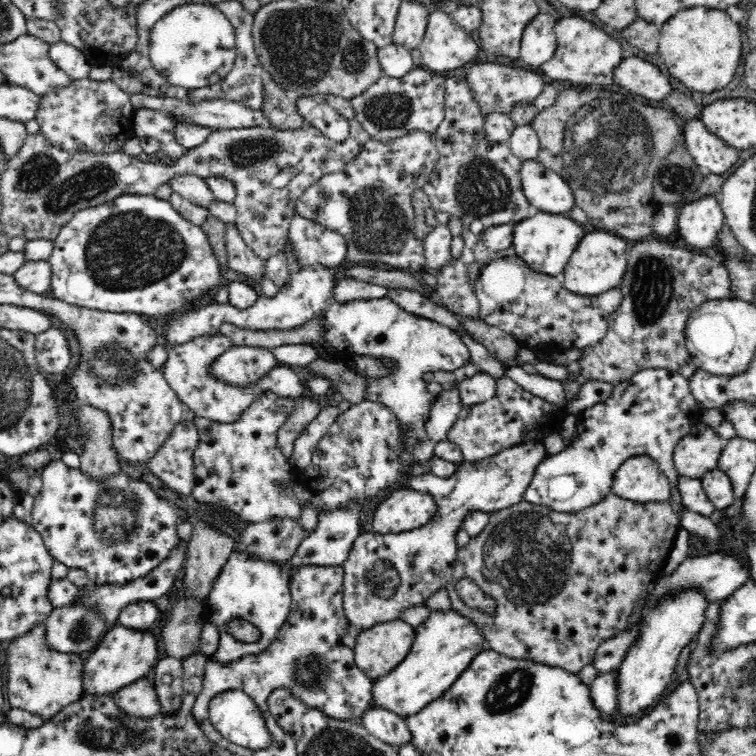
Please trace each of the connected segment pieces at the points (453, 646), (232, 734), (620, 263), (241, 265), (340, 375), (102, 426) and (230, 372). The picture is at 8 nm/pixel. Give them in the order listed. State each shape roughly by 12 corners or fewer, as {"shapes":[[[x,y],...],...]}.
{"shapes":[[[454,608],[430,609],[373,704],[400,716],[442,696],[490,648]],[[243,690],[208,703],[220,736],[250,750],[272,746],[261,710]],[[589,230],[563,286],[598,296],[622,285],[630,242]],[[224,223],[228,271],[259,280],[263,258],[244,242],[235,223]],[[318,358],[300,375],[329,378],[352,405],[365,400],[366,379],[342,363]],[[81,403],[79,457],[94,483],[121,472],[106,411]],[[233,346],[208,375],[253,387],[279,363],[271,350]]]}

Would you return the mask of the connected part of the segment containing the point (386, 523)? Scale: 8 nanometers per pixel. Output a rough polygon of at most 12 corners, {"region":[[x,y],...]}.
{"region":[[400,487],[377,507],[380,534],[428,524],[431,494]]}

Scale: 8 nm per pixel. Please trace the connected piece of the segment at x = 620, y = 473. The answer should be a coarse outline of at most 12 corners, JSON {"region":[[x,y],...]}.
{"region":[[652,457],[625,460],[611,492],[671,506],[670,479]]}

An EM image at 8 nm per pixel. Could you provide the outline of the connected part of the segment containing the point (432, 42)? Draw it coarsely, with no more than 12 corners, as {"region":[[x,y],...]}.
{"region":[[432,10],[420,68],[445,75],[474,62],[478,44]]}

